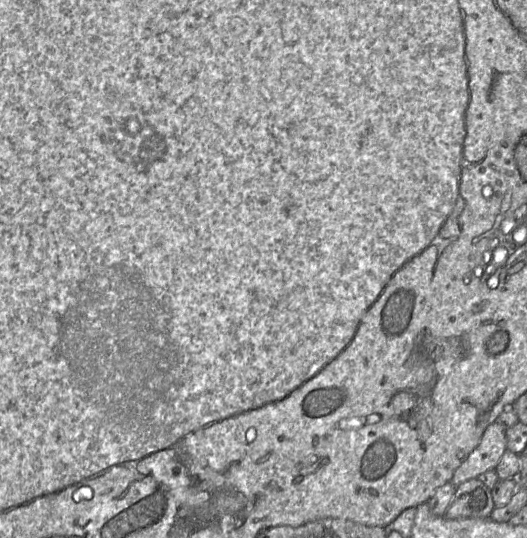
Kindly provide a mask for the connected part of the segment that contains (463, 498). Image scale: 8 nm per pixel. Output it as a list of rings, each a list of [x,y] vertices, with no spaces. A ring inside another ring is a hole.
[[[474,478],[456,487],[444,516],[448,519],[488,518],[494,508],[491,490]]]

